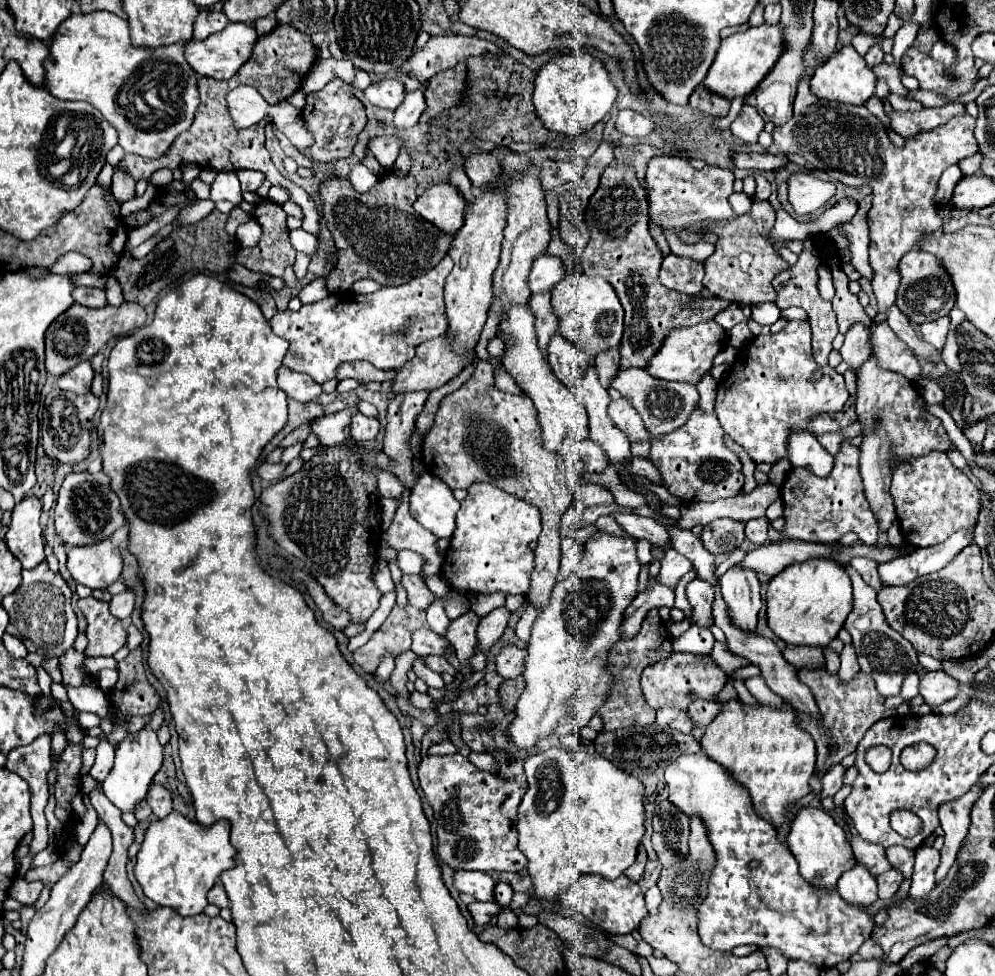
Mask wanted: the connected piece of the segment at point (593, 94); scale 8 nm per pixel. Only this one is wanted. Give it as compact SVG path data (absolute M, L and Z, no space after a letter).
M558 54L552 56L534 80L532 102L544 126L558 134L582 136L594 128L616 102L618 90L610 80L604 64L592 54Z

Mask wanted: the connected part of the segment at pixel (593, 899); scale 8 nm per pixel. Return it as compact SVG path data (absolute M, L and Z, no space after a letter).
M584 874L572 888L558 896L558 904L562 908L574 908L576 912L602 926L610 934L628 934L638 928L642 918L648 916L644 894L640 892L638 884L626 878L624 874L616 880L606 880L600 874Z

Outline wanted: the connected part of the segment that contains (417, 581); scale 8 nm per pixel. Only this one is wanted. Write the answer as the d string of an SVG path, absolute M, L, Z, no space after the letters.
M404 574L400 580L402 588L408 592L408 602L420 610L426 610L434 602L434 594L428 590L428 586L422 582L420 576Z

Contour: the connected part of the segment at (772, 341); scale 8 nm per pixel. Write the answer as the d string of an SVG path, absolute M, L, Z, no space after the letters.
M788 322L780 334L768 334L748 340L736 356L736 362L728 370L726 378L718 382L718 396L714 412L726 434L740 444L754 462L778 462L784 458L784 446L788 442L790 428L808 428L808 414L814 412L836 412L844 406L848 390L844 386L844 376L840 376L830 366L818 366L812 358L810 348L810 326L808 322Z

